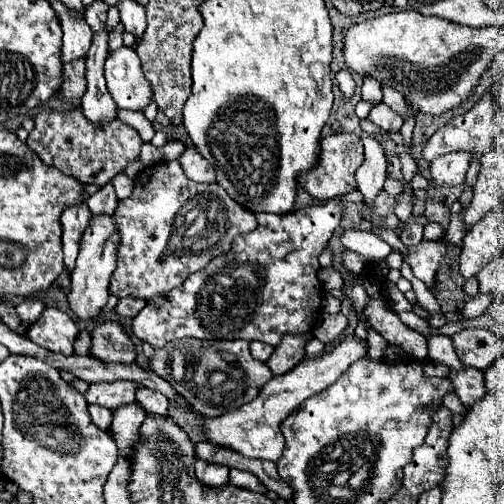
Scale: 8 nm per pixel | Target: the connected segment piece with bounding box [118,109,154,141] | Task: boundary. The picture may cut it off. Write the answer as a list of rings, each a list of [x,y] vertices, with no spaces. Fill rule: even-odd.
[[[118,109],[118,119],[124,121],[126,125],[134,127],[138,131],[138,135],[144,139],[144,141],[150,141],[154,137],[154,127],[152,123],[144,117],[142,111],[126,111],[126,109]]]

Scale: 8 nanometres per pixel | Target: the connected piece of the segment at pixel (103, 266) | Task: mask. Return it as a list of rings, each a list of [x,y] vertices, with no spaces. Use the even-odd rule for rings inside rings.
[[[100,215],[92,217],[88,229],[80,241],[80,253],[76,259],[76,269],[72,271],[72,285],[68,293],[70,309],[80,319],[94,319],[100,315],[102,307],[108,301],[108,279],[116,267],[116,247],[118,247],[118,231],[114,227],[114,219]]]

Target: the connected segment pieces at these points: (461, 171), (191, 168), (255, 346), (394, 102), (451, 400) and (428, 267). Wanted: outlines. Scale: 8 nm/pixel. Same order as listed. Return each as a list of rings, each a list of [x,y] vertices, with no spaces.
[[[468,151],[448,153],[430,163],[430,173],[432,173],[434,183],[438,183],[440,187],[454,187],[454,185],[464,183],[468,165],[470,165]]]
[[[186,145],[186,149],[180,155],[178,163],[182,165],[186,177],[196,181],[196,183],[214,183],[216,181],[214,167],[210,167],[210,163],[190,145]]]
[[[252,341],[252,355],[254,355],[254,359],[268,361],[268,357],[272,355],[272,351],[274,351],[272,345],[262,343],[262,341]]]
[[[382,87],[382,93],[384,93],[384,103],[388,105],[388,107],[392,107],[392,111],[398,111],[398,115],[402,115],[404,119],[408,119],[410,117],[410,107],[404,103],[404,99],[402,99],[402,95],[398,93],[398,91],[394,91],[394,89],[386,89],[386,87]]]
[[[448,393],[442,403],[452,411],[452,415],[466,415],[466,413],[468,413],[468,411],[464,409],[464,405],[460,403],[460,399],[456,397],[456,393]]]
[[[422,239],[418,245],[408,245],[406,249],[406,263],[410,265],[414,277],[426,283],[428,289],[436,285],[436,273],[446,259],[448,249],[442,241],[426,241]]]

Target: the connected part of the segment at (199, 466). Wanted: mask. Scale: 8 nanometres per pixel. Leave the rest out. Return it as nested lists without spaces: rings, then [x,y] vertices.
[[[196,459],[196,479],[210,487],[222,487],[228,483],[228,467],[214,467],[214,463],[202,463]]]

